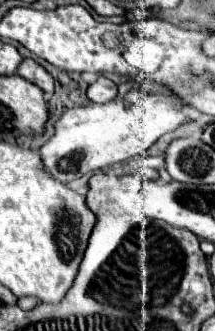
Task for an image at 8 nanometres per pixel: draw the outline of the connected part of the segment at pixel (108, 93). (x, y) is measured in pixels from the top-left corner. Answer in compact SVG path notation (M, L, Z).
M99 76L89 88L87 88L87 98L91 102L97 102L97 104L103 104L103 102L109 102L113 98L117 98L117 86L105 78L105 76Z

